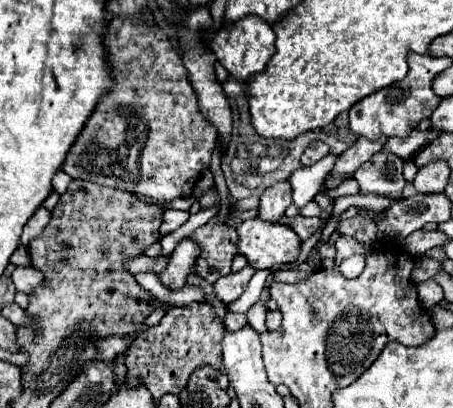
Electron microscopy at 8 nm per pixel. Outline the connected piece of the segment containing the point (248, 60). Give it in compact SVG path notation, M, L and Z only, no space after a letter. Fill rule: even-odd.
M245 17L241 21L235 21L233 27L225 25L215 35L213 41L209 41L209 49L215 55L215 59L239 81L247 81L251 73L259 73L265 69L267 61L271 59L275 51L275 33L269 23L261 21L261 17Z

